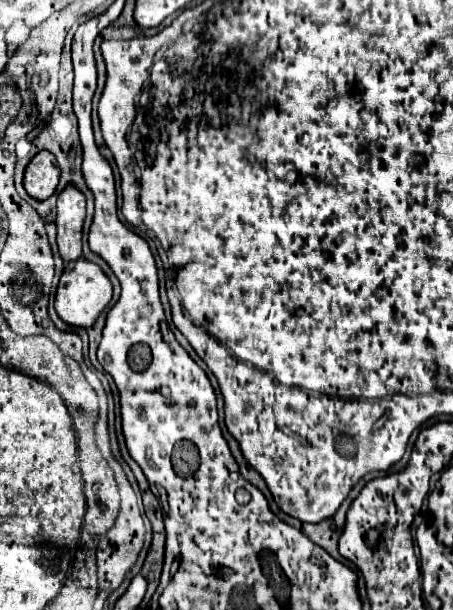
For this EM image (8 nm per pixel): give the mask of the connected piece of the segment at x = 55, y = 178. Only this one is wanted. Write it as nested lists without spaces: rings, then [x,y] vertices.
[[[39,152],[29,162],[23,184],[27,194],[35,200],[47,200],[53,196],[59,184],[59,166],[55,164],[55,156],[51,156],[51,152]]]

